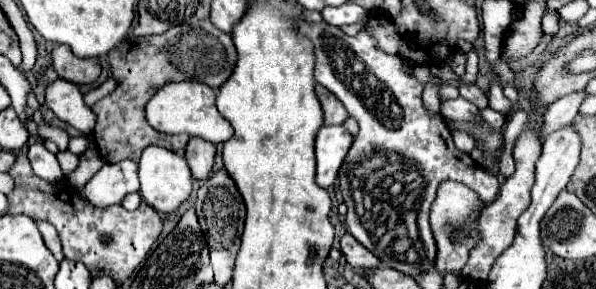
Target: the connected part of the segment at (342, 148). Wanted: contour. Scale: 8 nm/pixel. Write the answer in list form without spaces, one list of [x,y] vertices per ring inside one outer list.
[[[323,126],[315,140],[317,176],[315,182],[321,188],[331,188],[337,182],[339,168],[353,144],[353,136],[343,126]]]

